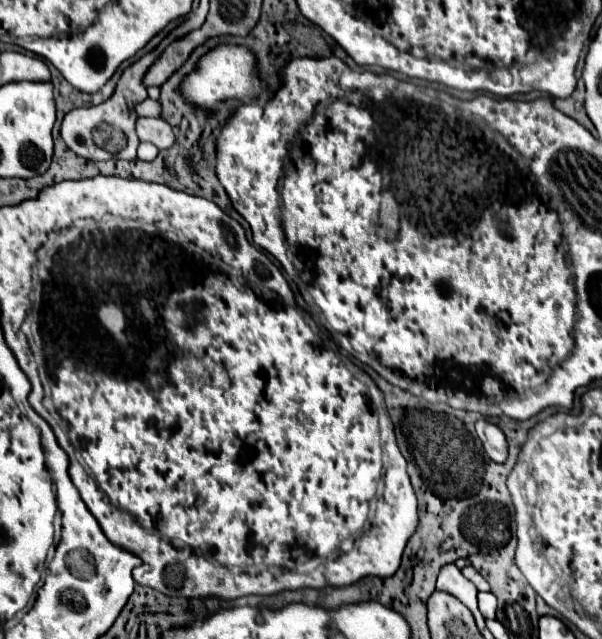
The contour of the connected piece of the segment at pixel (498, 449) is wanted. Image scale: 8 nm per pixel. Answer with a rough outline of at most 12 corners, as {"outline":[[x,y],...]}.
{"outline":[[476,421],[488,457],[504,463],[508,457],[502,429],[490,421]]}

